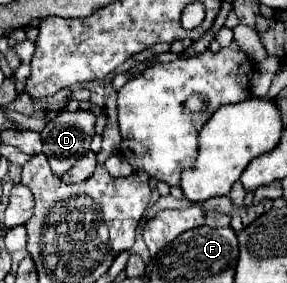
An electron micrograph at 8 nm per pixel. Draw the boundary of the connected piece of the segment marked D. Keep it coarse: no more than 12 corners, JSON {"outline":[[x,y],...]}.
{"outline":[[59,112],[41,132],[55,174],[67,172],[95,134],[95,112]]}

